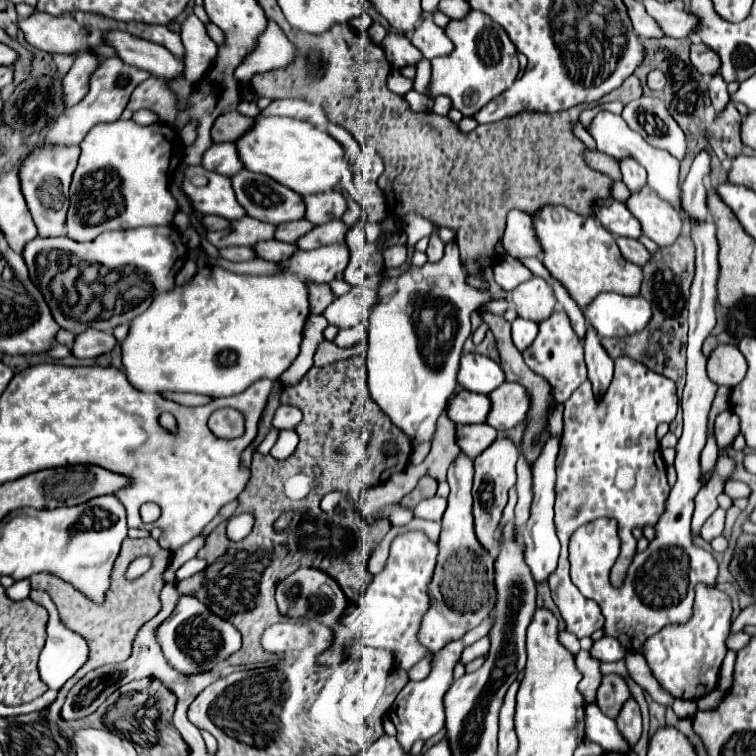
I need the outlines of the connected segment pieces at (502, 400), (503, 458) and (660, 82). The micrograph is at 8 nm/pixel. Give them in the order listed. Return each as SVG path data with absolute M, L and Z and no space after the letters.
M505 382L505 386L499 386L489 394L489 400L491 414L487 414L487 424L493 426L499 434L525 422L529 412L529 396L523 386Z
M499 436L487 450L483 450L475 462L473 478L473 516L475 516L475 534L479 542L489 550L495 544L495 532L499 528L501 512L507 504L507 492L515 484L515 464L519 458L519 448L511 438Z
M651 70L651 72L647 74L647 86L649 86L653 92L663 90L665 82L667 82L667 80L665 80L665 74L659 72L659 70Z

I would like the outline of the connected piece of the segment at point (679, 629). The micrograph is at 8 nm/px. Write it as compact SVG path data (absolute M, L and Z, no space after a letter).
M709 586L695 588L695 606L691 622L683 626L665 626L645 642L645 660L659 684L681 700L699 700L717 686L719 668L727 654L725 638L731 628L731 600L725 592Z

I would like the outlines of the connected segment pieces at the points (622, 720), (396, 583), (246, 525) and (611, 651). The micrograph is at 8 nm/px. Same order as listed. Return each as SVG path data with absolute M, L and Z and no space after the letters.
M629 698L625 702L625 706L621 708L621 714L617 718L617 726L631 746L639 740L639 736L641 736L641 712L639 712L639 706L633 698Z
M421 530L399 534L391 542L391 554L387 566L373 576L363 598L359 600L359 616L355 620L361 642L371 648L391 650L399 668L413 668L425 654L429 654L417 642L417 630L423 614L429 608L427 586L437 560L437 544L431 542Z
M247 512L235 514L229 518L226 528L227 537L231 541L240 541L253 530L253 524L255 524L255 518L251 514L247 514Z
M605 636L597 642L593 642L589 654L591 654L591 658L595 658L599 662L617 662L617 660L623 660L627 650L615 638Z

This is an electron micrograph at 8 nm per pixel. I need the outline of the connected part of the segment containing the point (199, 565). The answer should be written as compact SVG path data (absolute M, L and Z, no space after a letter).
M193 558L193 560L185 562L185 564L183 564L183 566L177 570L177 580L189 578L189 576L193 576L193 574L201 572L201 570L203 570L203 566L205 566L205 562L203 562L201 558Z

